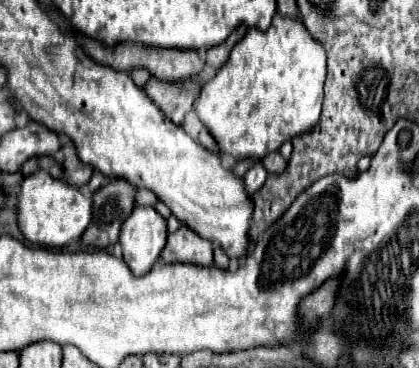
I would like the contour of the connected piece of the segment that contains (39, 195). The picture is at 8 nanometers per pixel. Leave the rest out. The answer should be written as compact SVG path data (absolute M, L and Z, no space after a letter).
M36 171L20 183L16 211L18 229L26 241L46 249L58 249L82 237L92 219L92 197L84 195L80 189L72 189L72 185L64 181L54 181L46 171Z

